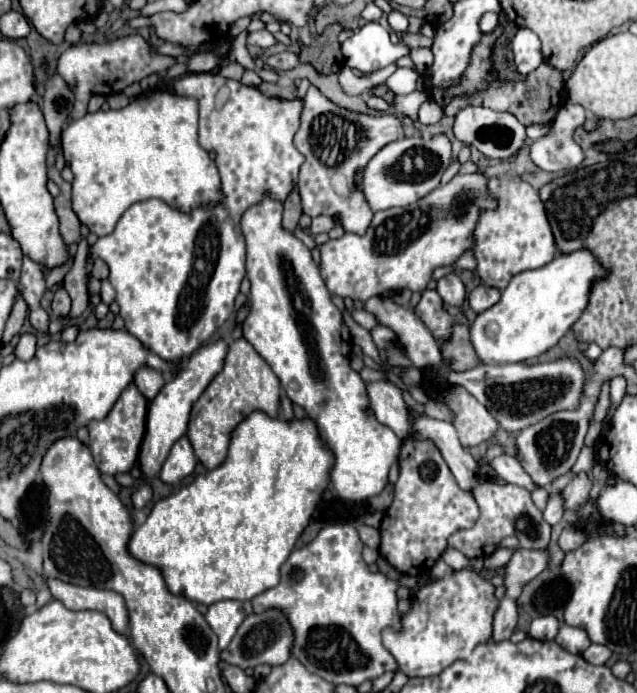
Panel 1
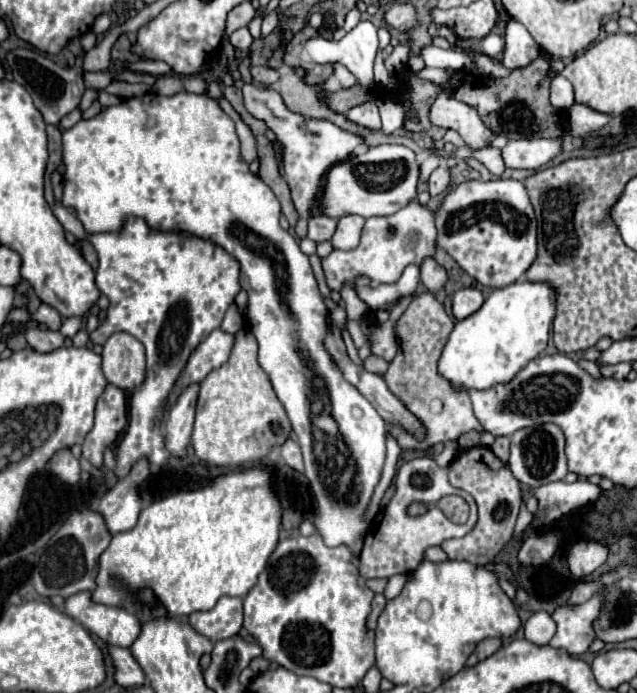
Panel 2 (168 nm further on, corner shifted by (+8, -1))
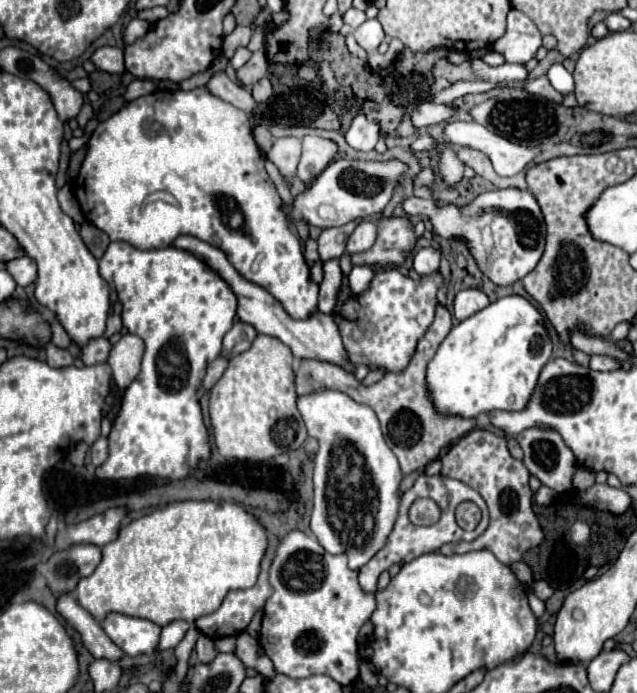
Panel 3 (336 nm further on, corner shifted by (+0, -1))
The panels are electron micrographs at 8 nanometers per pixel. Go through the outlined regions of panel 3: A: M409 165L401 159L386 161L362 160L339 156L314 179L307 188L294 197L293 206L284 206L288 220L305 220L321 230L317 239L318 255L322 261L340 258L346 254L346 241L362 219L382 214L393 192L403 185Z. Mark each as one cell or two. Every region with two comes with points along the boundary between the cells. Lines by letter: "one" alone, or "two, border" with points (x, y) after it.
A: two, border (361, 219), (350, 220), (338, 226), (328, 226), (322, 230)

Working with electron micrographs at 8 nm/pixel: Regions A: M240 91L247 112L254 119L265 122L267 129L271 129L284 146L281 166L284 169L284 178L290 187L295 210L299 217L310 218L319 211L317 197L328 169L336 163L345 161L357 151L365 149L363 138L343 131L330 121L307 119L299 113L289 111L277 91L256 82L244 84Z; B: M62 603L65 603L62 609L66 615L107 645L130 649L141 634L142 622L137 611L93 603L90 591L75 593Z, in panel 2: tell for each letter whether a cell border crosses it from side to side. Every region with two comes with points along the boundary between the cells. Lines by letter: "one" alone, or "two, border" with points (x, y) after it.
A: one
B: one

